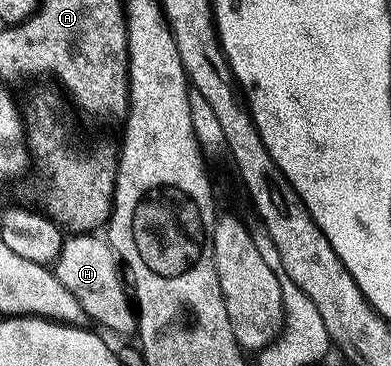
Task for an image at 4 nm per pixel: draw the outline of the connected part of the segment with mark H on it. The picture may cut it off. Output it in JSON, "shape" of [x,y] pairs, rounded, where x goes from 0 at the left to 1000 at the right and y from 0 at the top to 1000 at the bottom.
{"shape":[[[199,637],[171,650],[143,716],[143,749],[164,790],[205,822],[223,874],[243,872],[256,891],[302,915],[350,918],[353,863],[317,770],[317,732],[279,661],[251,650],[261,648],[240,637]]]}

